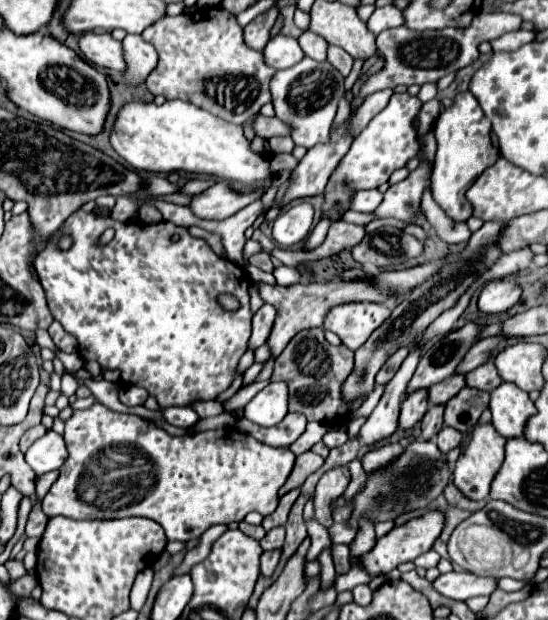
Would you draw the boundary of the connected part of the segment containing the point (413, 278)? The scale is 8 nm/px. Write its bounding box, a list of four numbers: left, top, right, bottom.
[257,256,449,358]

